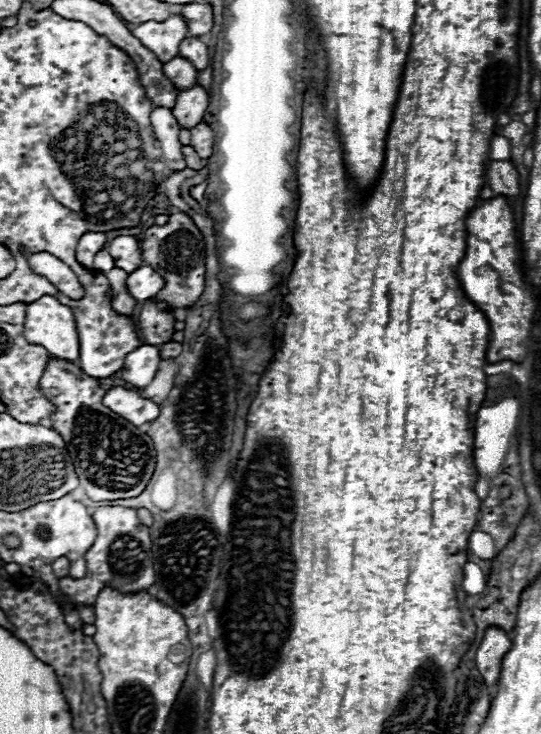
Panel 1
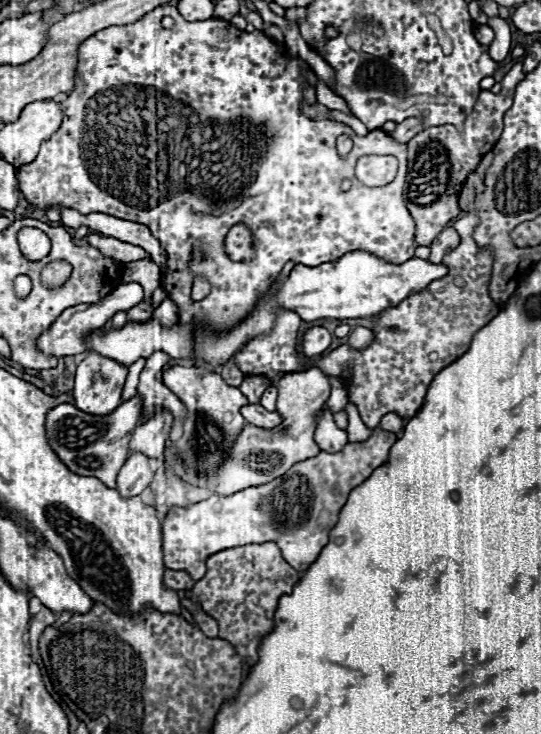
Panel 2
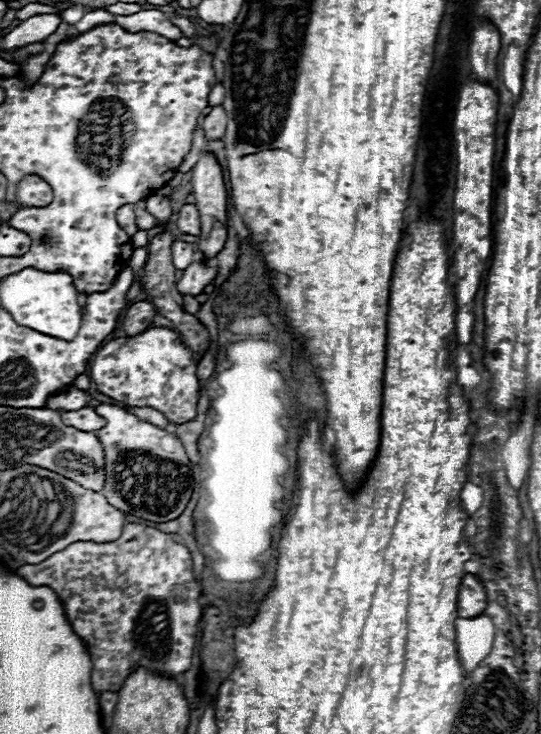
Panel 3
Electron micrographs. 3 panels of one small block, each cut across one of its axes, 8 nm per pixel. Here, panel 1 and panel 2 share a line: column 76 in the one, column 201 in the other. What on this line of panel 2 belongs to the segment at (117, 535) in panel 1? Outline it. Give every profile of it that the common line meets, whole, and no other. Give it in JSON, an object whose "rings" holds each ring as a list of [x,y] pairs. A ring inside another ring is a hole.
{"rings":[[[274,542],[216,552],[206,558],[206,568],[206,576],[198,580],[190,592],[198,598],[202,610],[218,622],[218,636],[230,642],[248,668],[252,668],[258,662],[262,638],[274,630],[274,612],[280,596],[290,594],[302,576],[288,566]]]}

